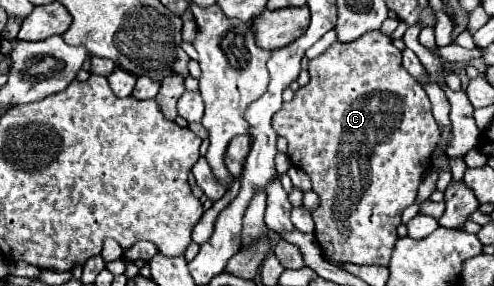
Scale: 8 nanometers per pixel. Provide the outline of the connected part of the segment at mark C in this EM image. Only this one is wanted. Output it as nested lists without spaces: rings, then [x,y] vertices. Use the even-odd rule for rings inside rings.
[[[375,30],[371,34],[363,34],[363,38],[357,38],[355,42],[335,42],[329,46],[325,54],[319,58],[313,58],[309,62],[309,74],[311,80],[307,86],[299,88],[291,102],[285,102],[283,108],[273,116],[273,128],[279,136],[283,136],[289,142],[289,160],[293,166],[305,170],[311,178],[313,192],[319,196],[319,206],[313,210],[313,222],[315,222],[315,238],[321,246],[323,258],[335,266],[341,264],[375,264],[375,266],[389,266],[389,258],[393,252],[393,246],[397,242],[397,226],[401,224],[401,212],[415,202],[417,186],[425,172],[431,168],[431,152],[435,150],[439,142],[439,126],[431,114],[431,102],[423,90],[423,86],[401,66],[401,50],[393,46],[391,36]]]

